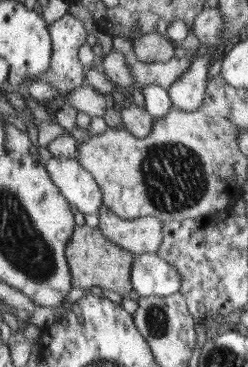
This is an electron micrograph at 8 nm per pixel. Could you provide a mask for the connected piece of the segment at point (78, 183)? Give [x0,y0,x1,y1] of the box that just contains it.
[47,156,102,214]

